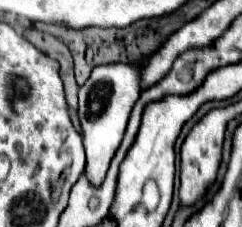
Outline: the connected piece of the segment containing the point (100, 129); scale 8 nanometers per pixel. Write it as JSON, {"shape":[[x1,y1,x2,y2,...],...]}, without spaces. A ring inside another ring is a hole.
{"shape":[[106,64,106,66,96,66,96,70,92,70,90,78,86,80,86,84,78,90,78,100,80,100,80,108,78,108,78,120,80,120,80,128,82,128,82,144,84,144,84,152,86,152,86,178,92,186,100,186,104,182,106,170,110,166,110,160,114,158,130,112,136,104,136,98,140,96,140,76,142,66,128,66,128,64]]}

